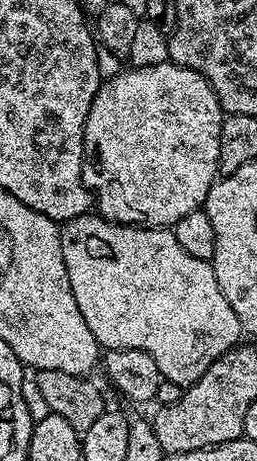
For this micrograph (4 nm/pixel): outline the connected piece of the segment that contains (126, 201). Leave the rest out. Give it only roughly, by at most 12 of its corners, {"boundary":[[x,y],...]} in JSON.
{"boundary":[[167,62],[103,80],[82,177],[170,228],[219,175],[222,107]]}

